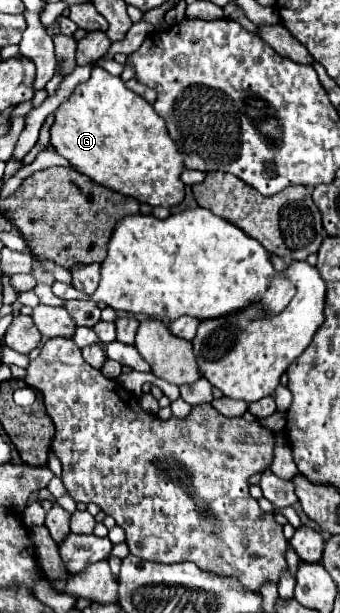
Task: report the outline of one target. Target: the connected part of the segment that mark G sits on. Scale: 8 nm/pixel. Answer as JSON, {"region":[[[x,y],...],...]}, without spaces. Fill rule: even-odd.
{"region":[[[95,67],[89,81],[77,85],[69,101],[61,103],[55,111],[55,121],[51,125],[51,143],[59,155],[63,155],[79,173],[85,173],[99,185],[117,191],[127,197],[135,197],[151,207],[175,207],[185,199],[185,185],[181,181],[183,157],[177,145],[171,141],[165,121],[155,113],[143,97],[125,87],[121,77],[113,77],[101,67]]]}

